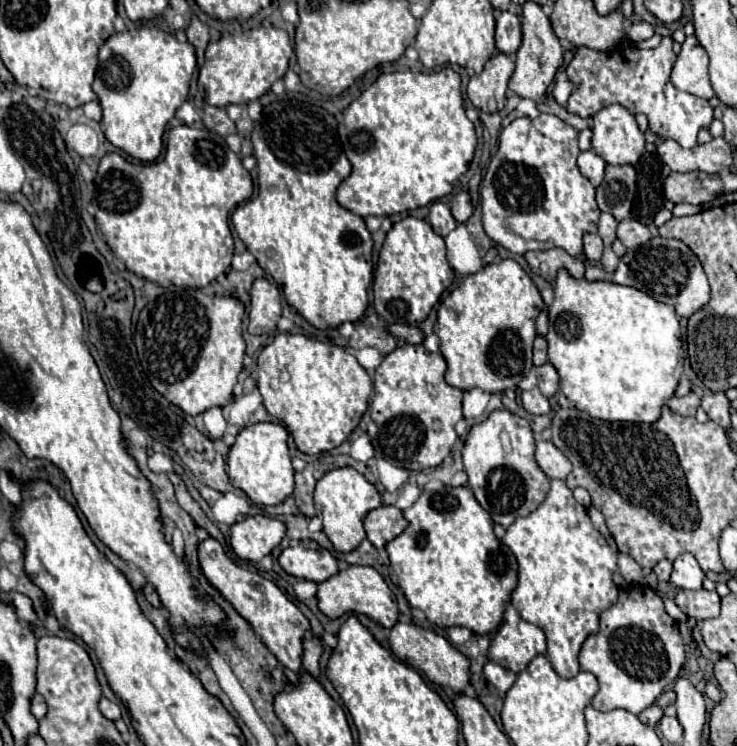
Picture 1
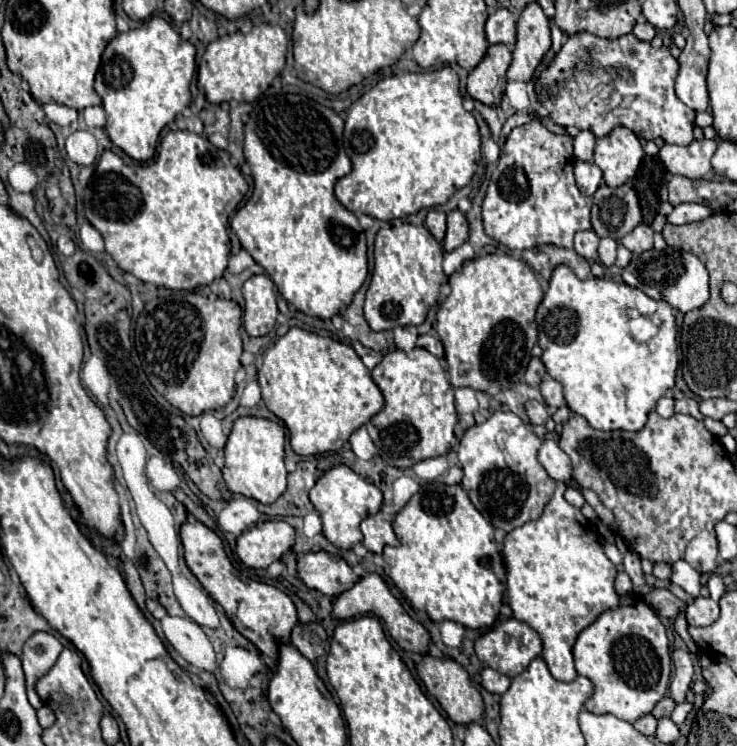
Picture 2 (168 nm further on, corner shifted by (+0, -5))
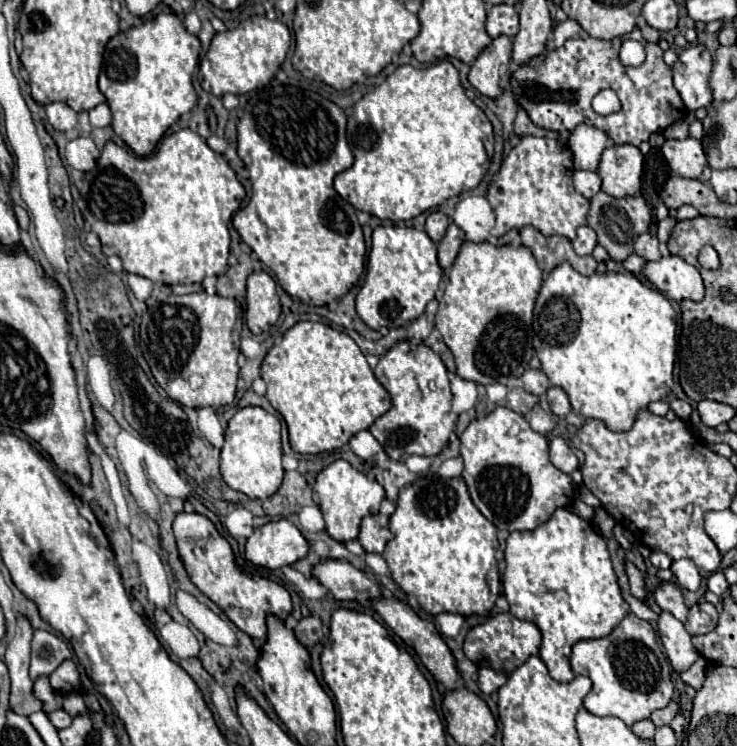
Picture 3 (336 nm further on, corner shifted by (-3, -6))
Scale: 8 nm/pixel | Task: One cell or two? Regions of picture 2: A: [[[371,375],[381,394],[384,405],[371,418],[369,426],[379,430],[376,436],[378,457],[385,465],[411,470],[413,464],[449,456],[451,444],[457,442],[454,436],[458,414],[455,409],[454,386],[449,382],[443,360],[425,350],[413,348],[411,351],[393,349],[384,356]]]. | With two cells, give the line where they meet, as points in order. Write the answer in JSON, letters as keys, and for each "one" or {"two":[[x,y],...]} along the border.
{"A":"one"}

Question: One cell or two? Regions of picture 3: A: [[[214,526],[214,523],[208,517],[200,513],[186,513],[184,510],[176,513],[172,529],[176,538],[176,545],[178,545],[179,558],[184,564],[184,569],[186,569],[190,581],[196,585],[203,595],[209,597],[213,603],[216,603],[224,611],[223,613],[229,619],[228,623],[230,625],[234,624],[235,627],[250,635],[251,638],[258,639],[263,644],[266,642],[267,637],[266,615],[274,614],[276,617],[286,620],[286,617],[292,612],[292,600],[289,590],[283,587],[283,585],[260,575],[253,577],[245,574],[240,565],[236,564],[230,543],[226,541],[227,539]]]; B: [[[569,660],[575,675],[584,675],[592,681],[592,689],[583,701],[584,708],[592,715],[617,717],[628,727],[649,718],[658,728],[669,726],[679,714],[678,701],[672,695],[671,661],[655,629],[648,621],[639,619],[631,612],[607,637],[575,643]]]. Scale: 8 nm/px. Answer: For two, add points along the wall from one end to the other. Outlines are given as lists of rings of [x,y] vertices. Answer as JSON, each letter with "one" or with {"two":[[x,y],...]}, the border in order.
{"A":"one","B":{"two":[[674,699],[671,699],[664,706],[656,708],[649,715],[649,718]]}}

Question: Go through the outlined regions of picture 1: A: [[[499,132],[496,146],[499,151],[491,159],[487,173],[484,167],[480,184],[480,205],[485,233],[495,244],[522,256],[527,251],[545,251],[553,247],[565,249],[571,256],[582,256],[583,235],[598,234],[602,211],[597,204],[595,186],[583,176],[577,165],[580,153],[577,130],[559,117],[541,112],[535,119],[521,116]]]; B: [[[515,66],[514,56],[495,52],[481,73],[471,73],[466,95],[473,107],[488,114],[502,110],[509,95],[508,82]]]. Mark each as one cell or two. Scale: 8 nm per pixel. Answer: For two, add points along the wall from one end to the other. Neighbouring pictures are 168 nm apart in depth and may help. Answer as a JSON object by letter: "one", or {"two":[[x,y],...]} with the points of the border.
{"A":"one","B":"one"}

